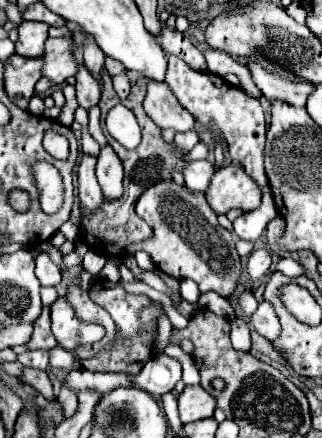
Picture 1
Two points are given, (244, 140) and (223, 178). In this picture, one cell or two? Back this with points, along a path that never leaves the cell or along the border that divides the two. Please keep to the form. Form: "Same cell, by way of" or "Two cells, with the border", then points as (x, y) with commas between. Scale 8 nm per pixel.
Two cells, with the border (231, 162), (240, 163), (240, 165), (245, 169), (245, 172), (255, 181), (255, 184), (257, 184), (257, 186), (262, 191)

